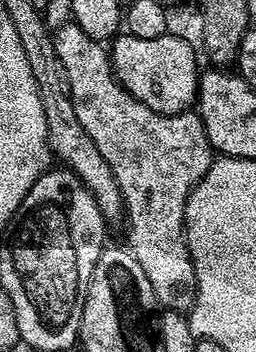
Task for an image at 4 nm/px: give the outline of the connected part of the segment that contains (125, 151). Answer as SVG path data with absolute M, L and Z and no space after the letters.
M69 21L64 26L55 28L54 46L68 78L74 113L82 129L86 129L90 141L98 145L98 153L106 157L106 165L110 165L118 181L118 189L124 202L123 218L128 219L127 250L132 252L138 265L142 265L142 273L146 273L146 281L150 281L156 294L156 302L161 308L185 313L191 311L192 302L196 300L196 274L186 242L184 207L188 204L192 188L212 167L214 148L204 132L204 122L199 114L191 110L181 111L178 115L163 115L161 111L150 109L145 103L138 101L117 79L105 44L82 33L77 23Z

